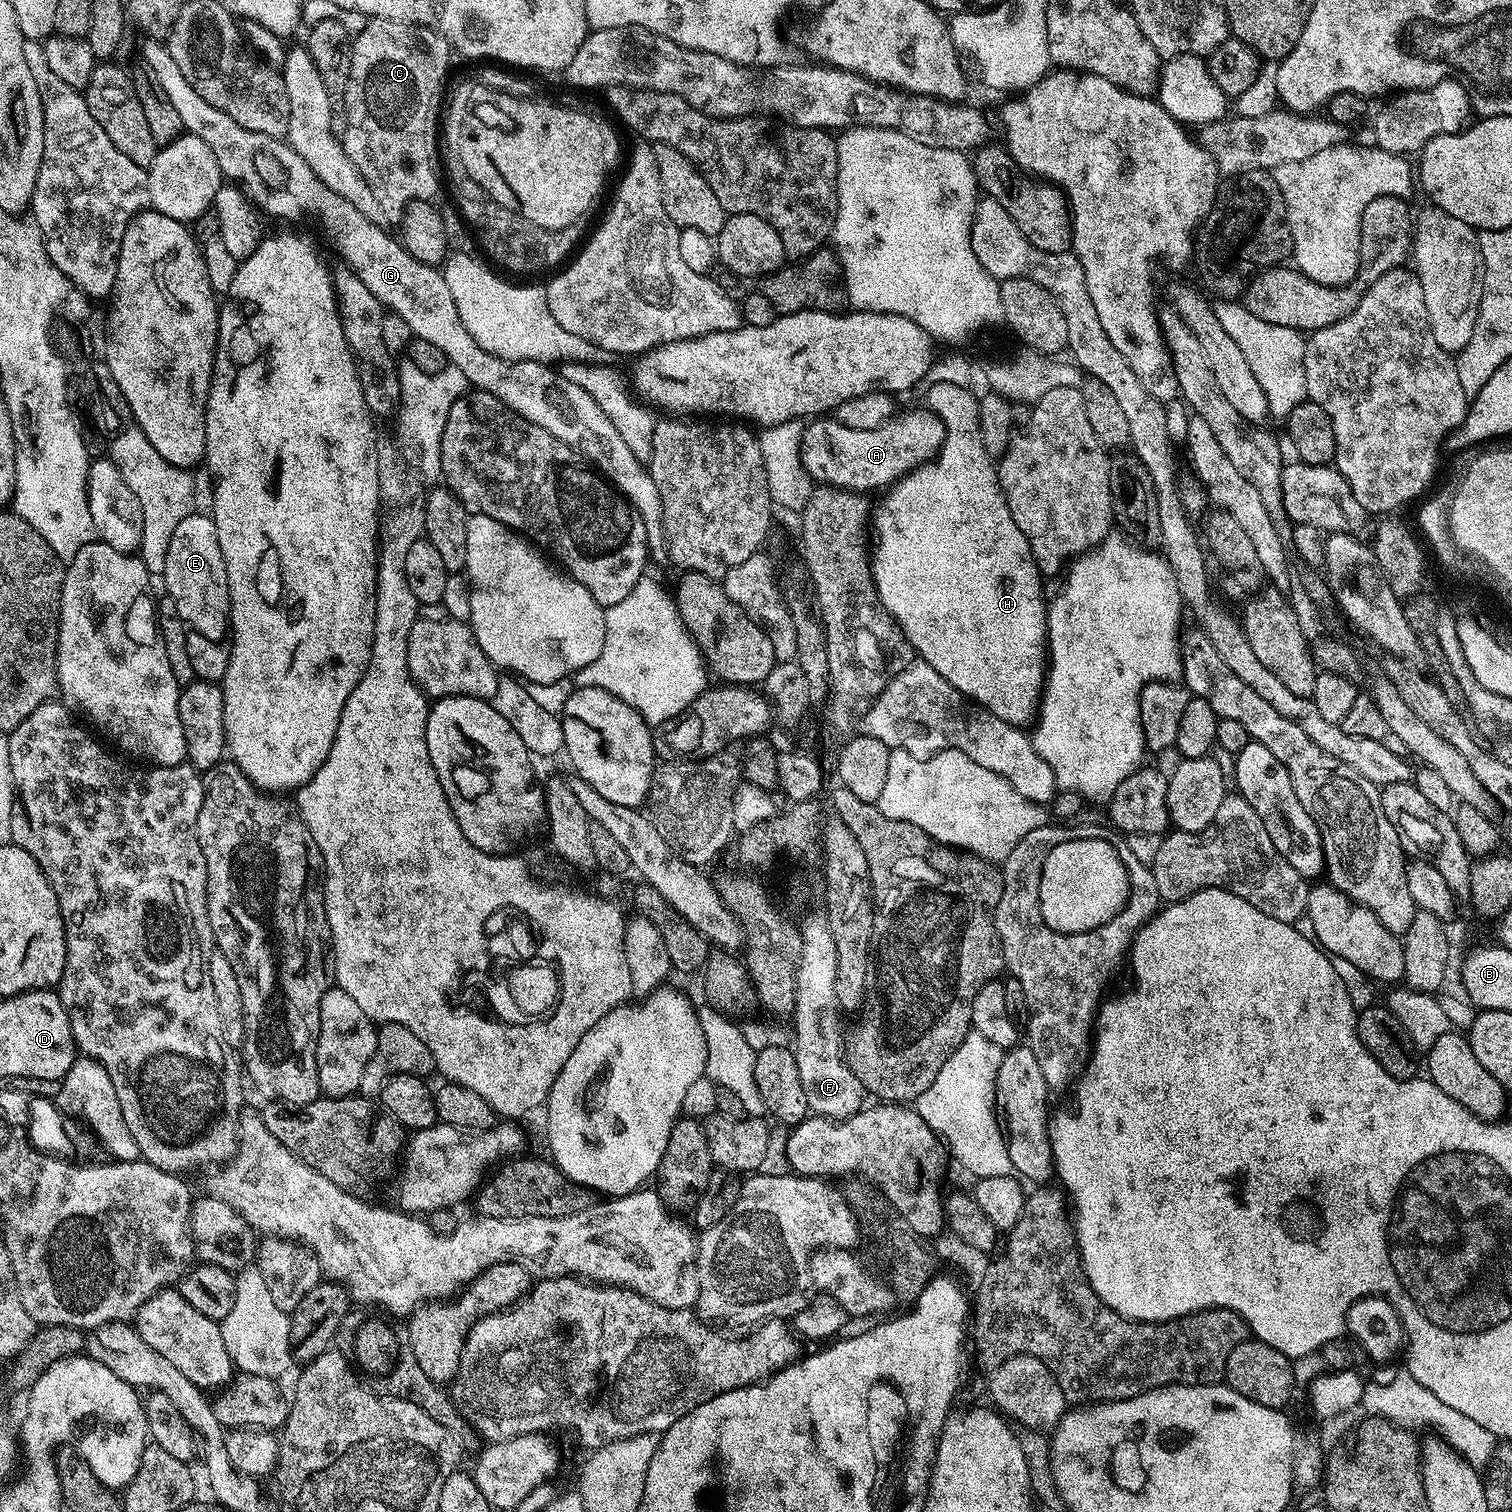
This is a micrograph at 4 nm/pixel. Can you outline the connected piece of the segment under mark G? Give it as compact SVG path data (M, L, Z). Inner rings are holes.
M151 38L143 42L145 44L140 48L143 67L151 72L158 86L162 86L166 98L170 98L178 118L182 118L183 131L196 135L209 146L224 178L237 185L249 200L261 209L264 207L272 216L316 212L317 218L326 227L332 228L341 256L352 267L349 268L351 275L358 277L389 313L402 318L402 322L410 326L415 339L438 346L447 363L462 370L475 391L494 394L494 398L512 412L534 422L534 426L542 426L546 434L554 434L558 442L566 442L566 446L595 466L600 475L632 503L634 510L638 510L642 526L646 526L651 559L665 559L662 498L658 494L658 486L654 486L649 465L634 458L634 450L626 446L614 422L606 418L602 406L598 406L598 402L594 402L582 386L570 382L557 371L555 373L555 369L547 363L510 361L495 357L478 346L459 320L454 297L439 267L418 262L418 258L406 251L393 233L391 236L387 232L387 227L379 228L381 225L377 221L369 220L352 203L346 202L342 194L334 194L334 190L330 190L326 182L322 182L322 178L318 178L318 174L314 174L314 170L310 170L310 166L306 166L301 156L283 139L246 130L246 126L238 126L230 114L222 114L222 110L210 106L210 102L206 102L206 98L202 98L202 94L186 82L186 74L178 70L178 62L170 58L167 43Z

